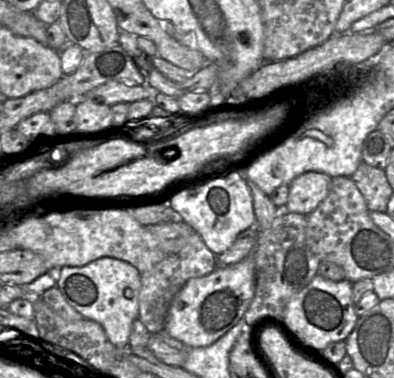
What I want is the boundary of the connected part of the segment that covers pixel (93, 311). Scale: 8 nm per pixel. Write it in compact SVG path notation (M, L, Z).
M102 257L81 267L64 266L56 271L56 286L67 303L84 319L103 327L115 347L127 348L132 324L139 317L141 274L136 267L111 257Z

